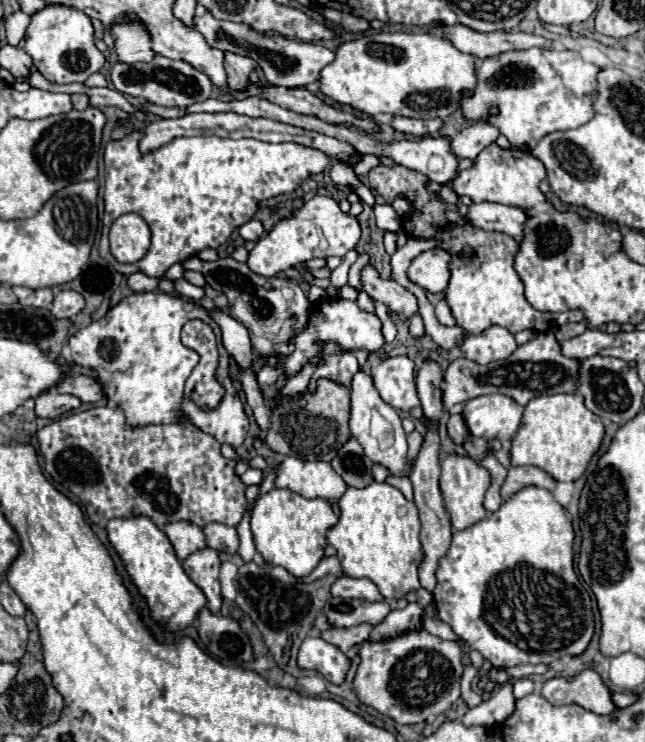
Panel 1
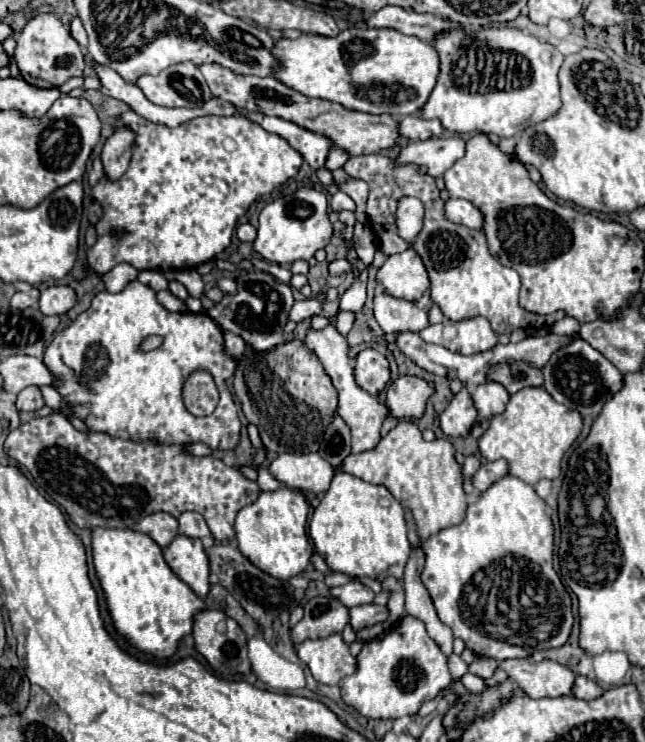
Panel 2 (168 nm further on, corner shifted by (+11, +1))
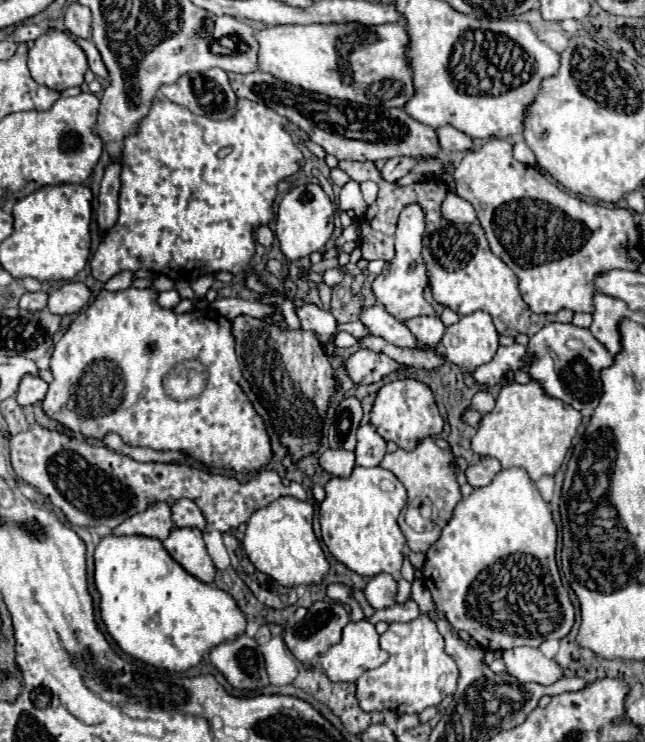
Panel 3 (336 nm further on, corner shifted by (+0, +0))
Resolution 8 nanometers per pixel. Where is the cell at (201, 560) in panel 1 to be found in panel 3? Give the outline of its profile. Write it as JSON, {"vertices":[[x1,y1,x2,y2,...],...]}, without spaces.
{"vertices":[[174,529,172,535,164,541,166,551,180,563,190,575,204,583,212,583,216,575,216,567,206,551,202,531,196,529]]}

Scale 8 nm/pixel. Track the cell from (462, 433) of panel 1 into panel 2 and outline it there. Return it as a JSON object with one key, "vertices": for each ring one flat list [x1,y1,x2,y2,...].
{"vertices":[[463,388,453,400,451,404,445,408,445,412,441,414,441,430,445,432,445,436,465,436,469,434,471,426,477,420,477,410,473,406,471,394,467,388]]}

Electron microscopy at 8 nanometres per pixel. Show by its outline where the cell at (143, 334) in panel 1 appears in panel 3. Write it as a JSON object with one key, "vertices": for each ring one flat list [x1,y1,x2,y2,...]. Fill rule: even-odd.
{"vertices":[[128,287,126,291,116,293,102,289,94,303,74,319,64,337,56,343,50,371,54,381,42,401,44,411,64,427,82,433,84,437,102,439,108,431,114,431,132,447,152,447,156,451,182,449,206,465,232,467,234,471,260,469,272,457,264,421,258,417,238,385,242,370,234,351,232,323,212,307,176,313,174,309,158,305,156,289],[148,345,154,345,154,349,148,351],[188,359,196,359,206,365,210,385,198,397,176,401,168,397,164,389,166,365,176,365]]}

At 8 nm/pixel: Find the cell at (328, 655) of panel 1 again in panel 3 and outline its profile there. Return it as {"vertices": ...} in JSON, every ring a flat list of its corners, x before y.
{"vertices":[[350,621,344,627,342,641,336,643,336,645,332,645,326,653,320,655,320,665,322,665,322,669,324,669,324,673,328,675,330,681,334,681,334,683,346,683,346,681,356,681,368,669,380,667,386,659,388,659,388,653,380,649,380,645,378,645,378,633,376,633,374,625,368,623,368,621,358,621,358,623]]}

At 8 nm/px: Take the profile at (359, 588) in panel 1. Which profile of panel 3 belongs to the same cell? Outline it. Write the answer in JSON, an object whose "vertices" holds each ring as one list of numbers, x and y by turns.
{"vertices":[[376,575,368,581,366,589,364,589,364,595,366,595,366,601,370,603,370,607,374,609,384,609,384,607,390,607,395,604,396,597,396,581,392,575]]}

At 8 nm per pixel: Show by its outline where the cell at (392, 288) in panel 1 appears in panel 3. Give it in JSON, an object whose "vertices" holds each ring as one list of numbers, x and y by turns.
{"vertices":[[412,317,404,321,404,325,422,341,422,343,432,343,438,345,442,335,444,335,444,323,440,317]]}

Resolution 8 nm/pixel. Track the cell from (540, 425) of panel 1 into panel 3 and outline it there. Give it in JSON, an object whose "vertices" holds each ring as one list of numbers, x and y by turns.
{"vertices":[[510,383,502,387,494,411,482,417,472,439,472,449,482,457,496,457,504,469,522,467,532,481,538,481,544,475,556,475,560,471,580,423,580,411,546,395,542,383]]}

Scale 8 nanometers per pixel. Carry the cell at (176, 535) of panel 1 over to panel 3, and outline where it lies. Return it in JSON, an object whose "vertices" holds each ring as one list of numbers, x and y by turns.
{"vertices":[[154,503,144,511,144,515,134,515,132,519,126,519,120,527,114,529,114,535,146,535,154,539,168,539,168,535,174,529,172,521,172,509,166,503]]}

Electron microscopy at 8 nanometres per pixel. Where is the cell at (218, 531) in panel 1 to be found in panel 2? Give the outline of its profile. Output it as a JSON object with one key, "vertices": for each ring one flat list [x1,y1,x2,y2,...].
{"vertices":[[185,512,177,518,177,522,179,522,179,528,177,528,179,534,187,534,189,538,211,536,211,532,209,532,209,528,207,528,207,524,199,512]]}

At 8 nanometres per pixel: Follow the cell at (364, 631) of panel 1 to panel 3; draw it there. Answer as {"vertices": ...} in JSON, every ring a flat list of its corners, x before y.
{"vertices":[[408,599,402,605,392,605,388,609,378,609,374,611,372,617,366,617,366,621,370,623,378,623,378,621,386,621,386,623,394,623,394,621,412,621,420,615,420,609,416,607,416,603,412,599]]}

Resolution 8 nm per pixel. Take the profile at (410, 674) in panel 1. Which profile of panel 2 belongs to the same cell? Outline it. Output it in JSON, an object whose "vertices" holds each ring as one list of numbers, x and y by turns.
{"vertices":[[407,614,391,626,385,636,363,644,357,656,357,672,341,682,341,698,361,716,395,720,417,714,423,700,433,700,449,682,447,656,429,638,425,624]]}

